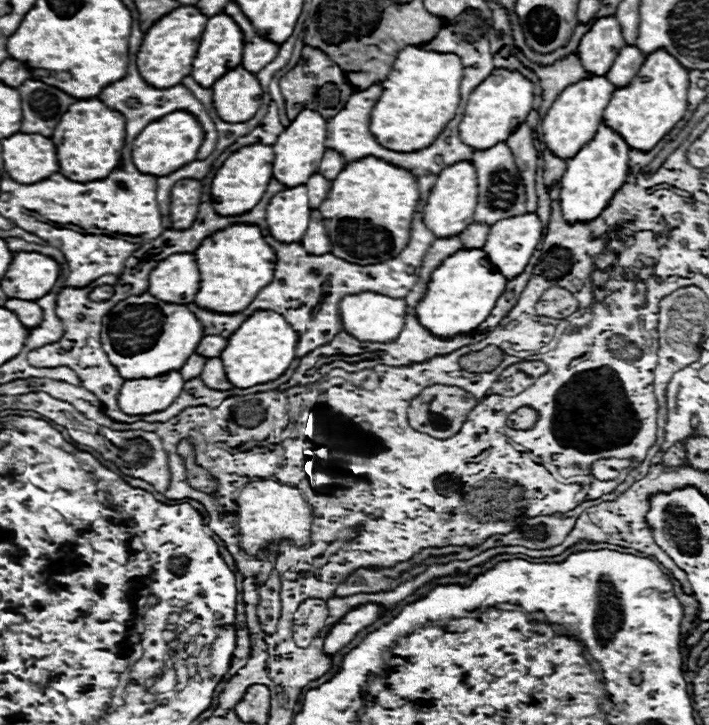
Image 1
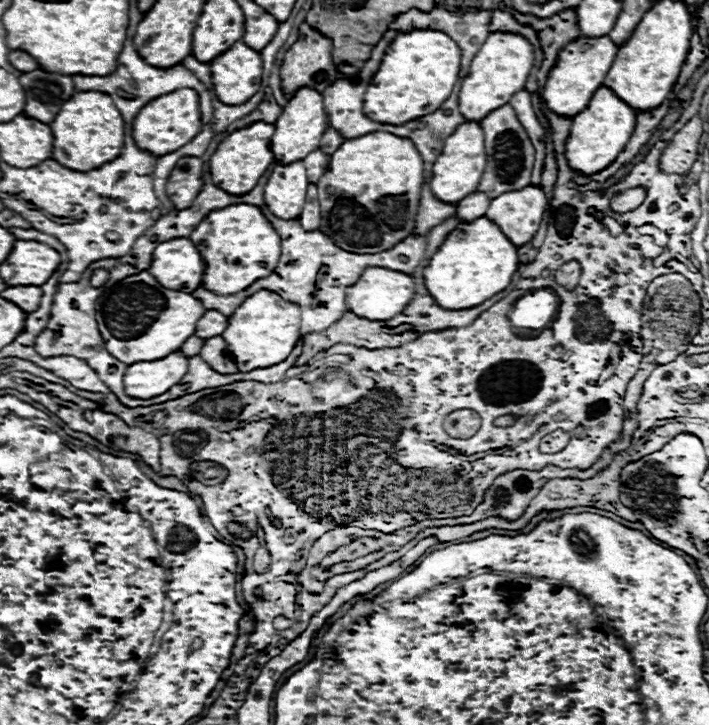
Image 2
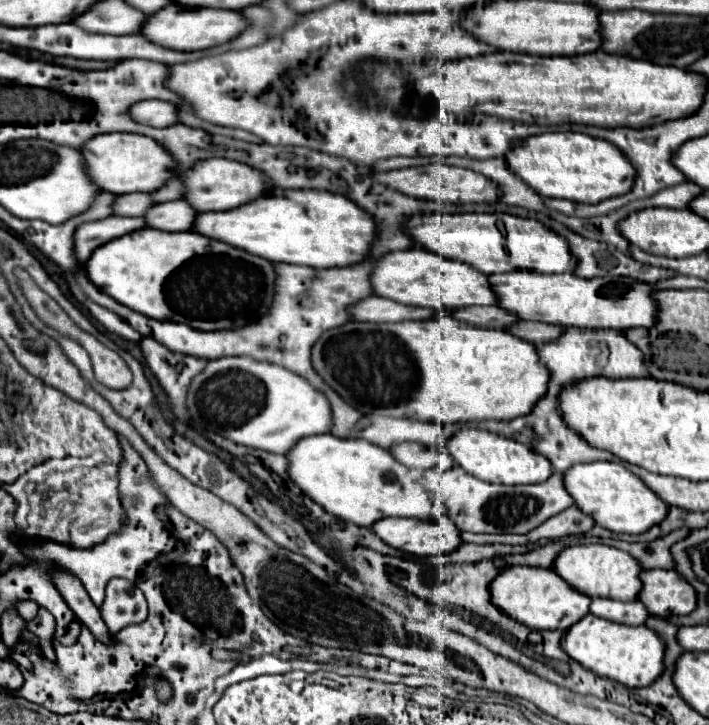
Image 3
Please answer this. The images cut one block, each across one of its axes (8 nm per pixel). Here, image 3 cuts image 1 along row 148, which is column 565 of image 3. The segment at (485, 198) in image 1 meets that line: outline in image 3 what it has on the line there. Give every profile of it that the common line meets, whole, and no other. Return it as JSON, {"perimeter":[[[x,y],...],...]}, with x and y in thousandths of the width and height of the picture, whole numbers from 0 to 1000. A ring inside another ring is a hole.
{"perimeter":[[[652,646],[638,648],[598,648],[592,651],[592,668],[601,670],[609,690],[626,692],[632,698],[635,714],[654,734],[697,734],[697,737],[745,737],[781,709],[810,698],[810,687],[801,681],[795,670],[793,654],[779,654],[764,668],[745,670],[711,670],[711,668],[688,668],[666,654],[657,654]]]}

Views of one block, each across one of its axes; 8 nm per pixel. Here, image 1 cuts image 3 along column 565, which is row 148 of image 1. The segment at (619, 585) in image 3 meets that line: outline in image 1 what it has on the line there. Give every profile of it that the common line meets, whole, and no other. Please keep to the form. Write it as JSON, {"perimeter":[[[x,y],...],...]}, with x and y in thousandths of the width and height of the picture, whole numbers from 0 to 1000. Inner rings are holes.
{"perimeter":[[[829,105],[821,113],[798,119],[798,124],[787,130],[787,135],[781,138],[781,143],[764,166],[767,193],[787,218],[807,218],[841,185],[843,174],[849,171],[849,157],[863,127],[866,116],[855,105]]]}

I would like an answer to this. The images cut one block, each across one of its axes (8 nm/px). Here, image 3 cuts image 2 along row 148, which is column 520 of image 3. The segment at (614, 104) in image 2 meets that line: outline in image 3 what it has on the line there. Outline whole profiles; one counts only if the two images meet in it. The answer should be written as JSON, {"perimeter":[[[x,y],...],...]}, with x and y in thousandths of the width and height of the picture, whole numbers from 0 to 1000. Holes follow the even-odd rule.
{"perimeter":[[[717,781],[694,800],[691,819],[705,841],[750,869],[798,869],[832,844],[835,830],[832,822],[801,808],[801,803],[795,803],[795,797],[790,797],[779,783],[750,781]]]}

